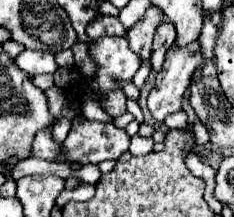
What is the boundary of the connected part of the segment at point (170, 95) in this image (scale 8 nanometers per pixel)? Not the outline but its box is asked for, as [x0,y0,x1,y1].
[148,43,204,121]

